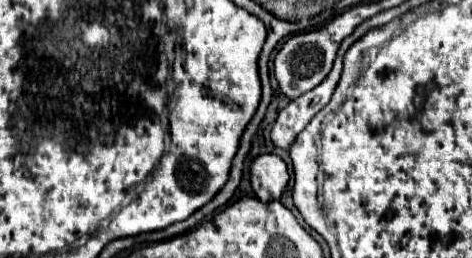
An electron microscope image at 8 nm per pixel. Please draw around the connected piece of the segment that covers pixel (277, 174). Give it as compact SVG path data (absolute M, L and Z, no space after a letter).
M260 154L250 162L250 184L262 202L280 198L288 178L288 168L276 154Z

